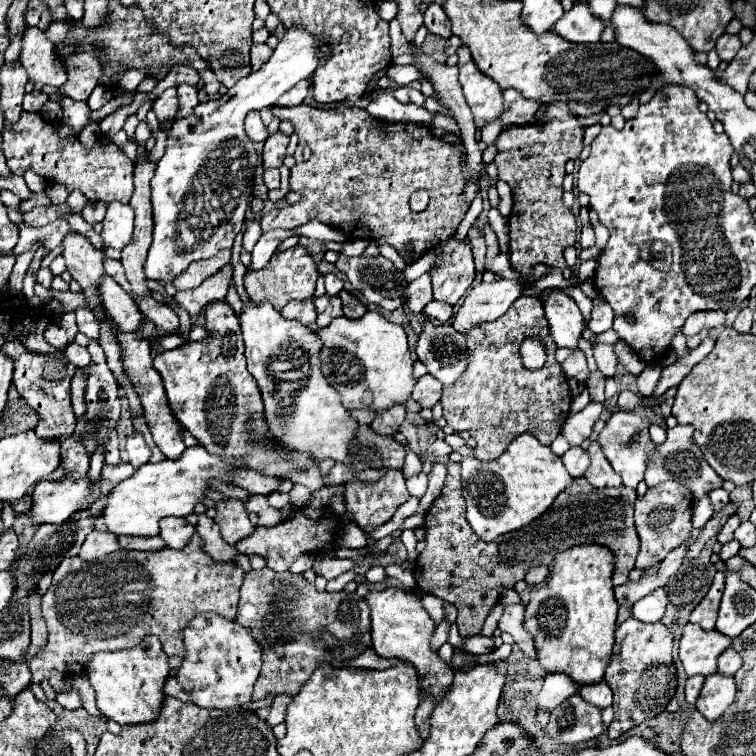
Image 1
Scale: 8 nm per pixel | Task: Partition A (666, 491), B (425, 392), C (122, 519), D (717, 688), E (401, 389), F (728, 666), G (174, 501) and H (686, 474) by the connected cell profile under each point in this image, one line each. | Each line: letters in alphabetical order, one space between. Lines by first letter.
A
B
C G
D
E
F
H

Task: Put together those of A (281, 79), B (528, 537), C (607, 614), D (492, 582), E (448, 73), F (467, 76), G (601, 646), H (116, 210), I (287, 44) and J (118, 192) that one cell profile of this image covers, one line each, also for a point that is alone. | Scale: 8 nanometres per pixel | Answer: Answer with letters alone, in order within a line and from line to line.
A I
B D
C G
E
F
H
J

